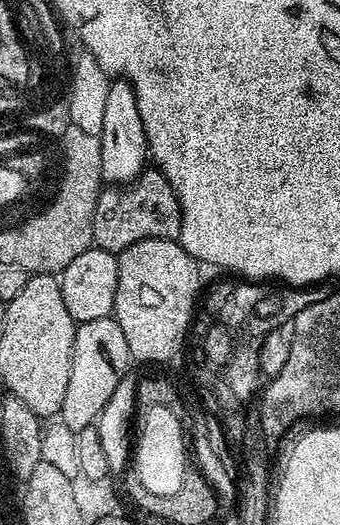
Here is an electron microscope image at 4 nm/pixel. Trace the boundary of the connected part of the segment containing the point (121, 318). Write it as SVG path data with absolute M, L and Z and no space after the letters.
M150 238L149 240L141 240L137 244L133 244L129 249L122 251L118 255L119 271L117 272L117 296L115 297L115 308L113 317L117 325L121 328L121 333L125 336L125 344L129 344L129 352L132 359L136 363L145 364L148 358L166 358L175 350L179 350L179 345L182 342L188 341L188 336L184 333L185 328L192 328L193 319L197 314L197 303L201 298L201 290L199 294L199 270L201 270L200 263L196 262L195 257L189 252L185 252L185 248L180 246L175 240L157 240Z

